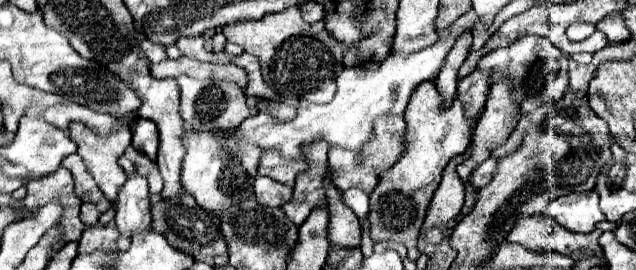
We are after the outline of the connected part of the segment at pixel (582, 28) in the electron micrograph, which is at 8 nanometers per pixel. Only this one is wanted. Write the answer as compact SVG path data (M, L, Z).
M578 22L569 26L566 35L572 42L580 42L597 30L596 24Z

